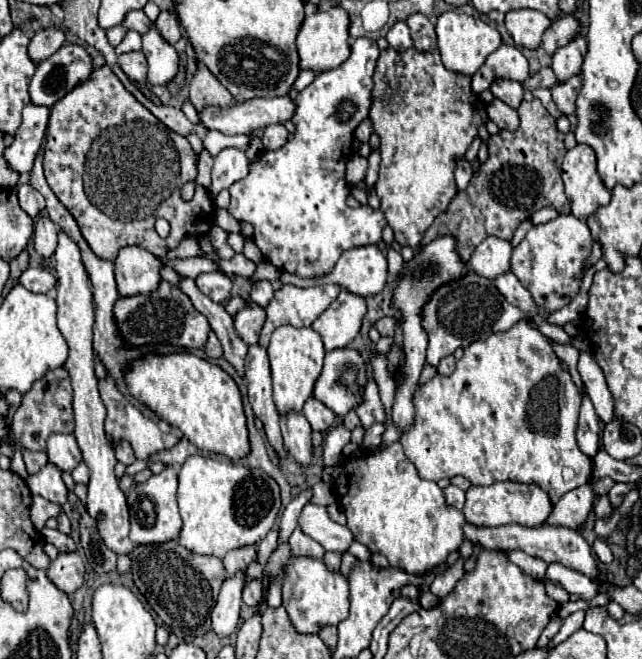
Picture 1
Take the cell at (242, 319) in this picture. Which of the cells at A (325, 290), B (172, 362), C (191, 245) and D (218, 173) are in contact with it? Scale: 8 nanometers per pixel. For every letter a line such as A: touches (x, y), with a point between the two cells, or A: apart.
A: touches (262, 324)
B: apart
C: apart
D: apart

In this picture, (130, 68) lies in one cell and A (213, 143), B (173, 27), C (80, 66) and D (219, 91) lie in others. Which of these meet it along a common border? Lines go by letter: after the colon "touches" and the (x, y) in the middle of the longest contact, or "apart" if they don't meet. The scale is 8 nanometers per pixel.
A: apart
B: apart
C: apart
D: apart

